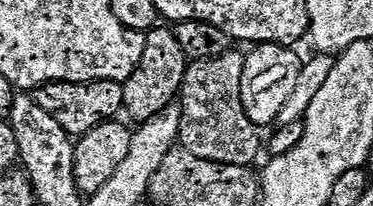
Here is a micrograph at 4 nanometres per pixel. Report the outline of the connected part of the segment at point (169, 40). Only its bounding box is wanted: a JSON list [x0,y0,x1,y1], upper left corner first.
[122,29,188,124]

